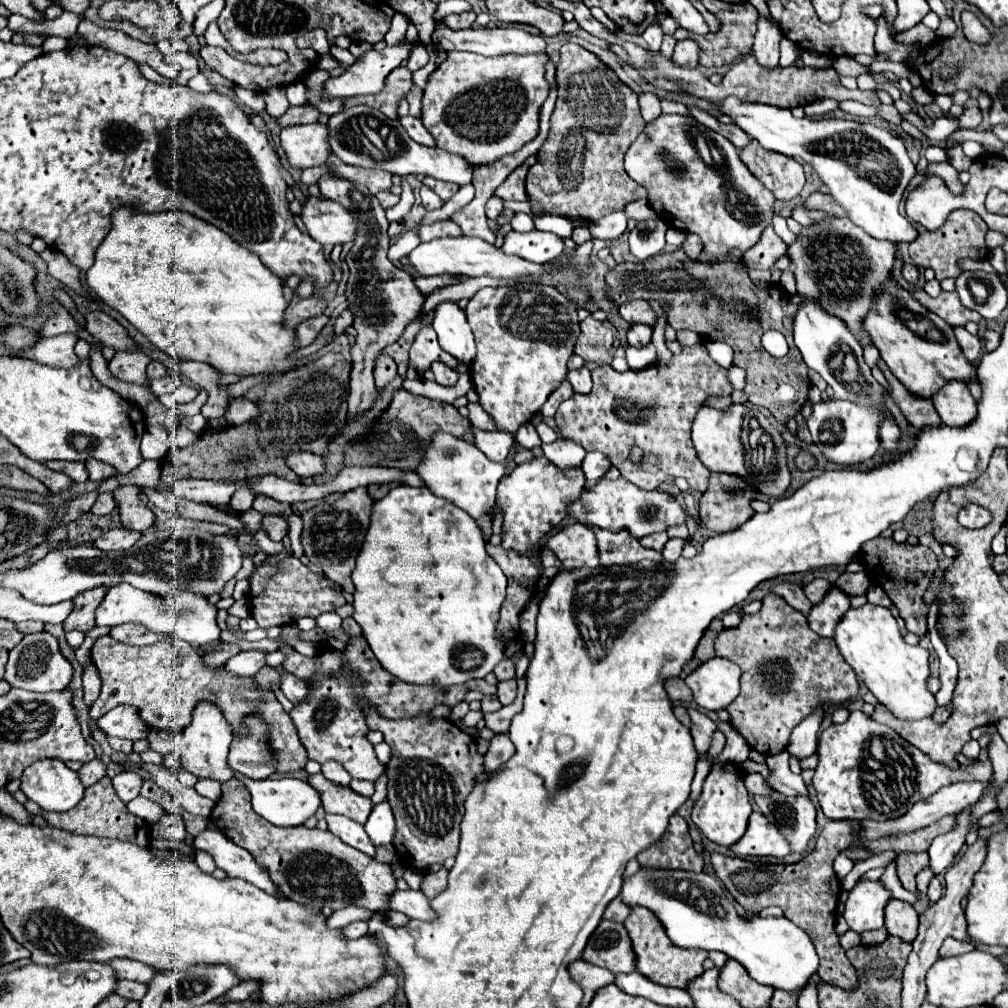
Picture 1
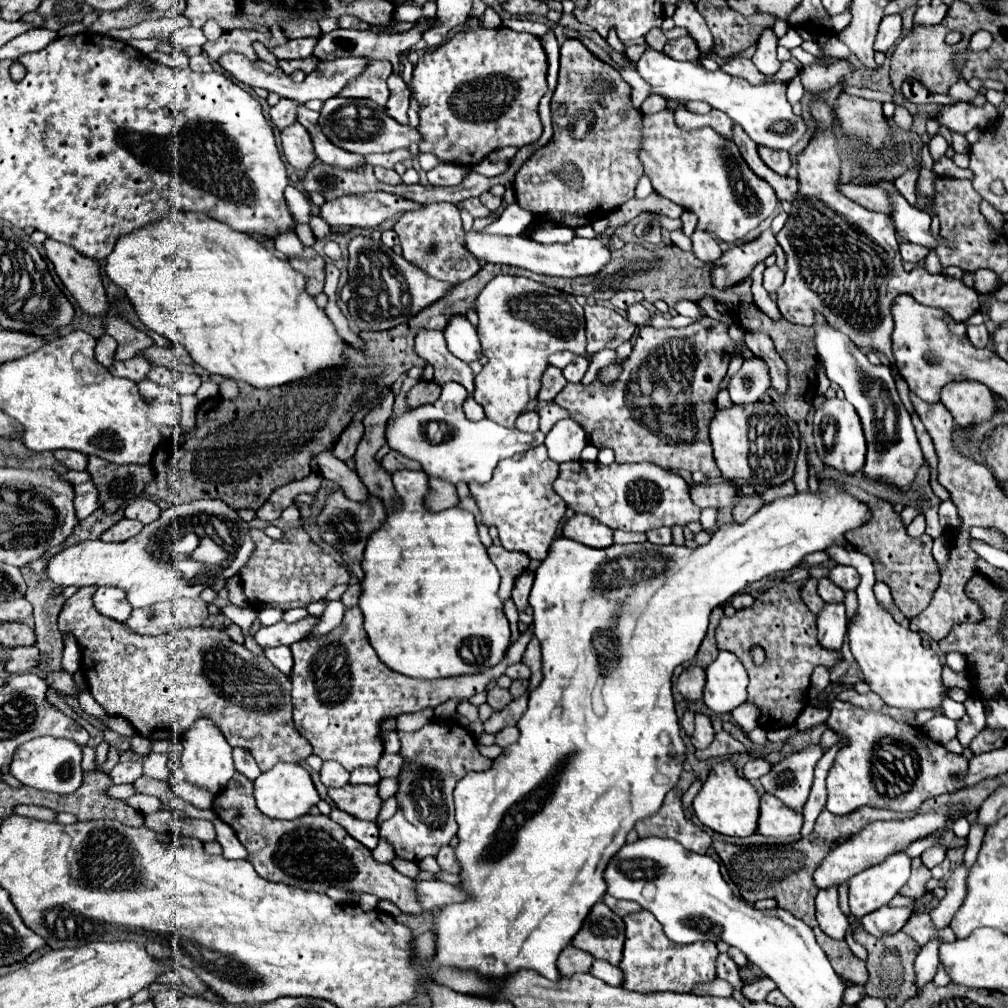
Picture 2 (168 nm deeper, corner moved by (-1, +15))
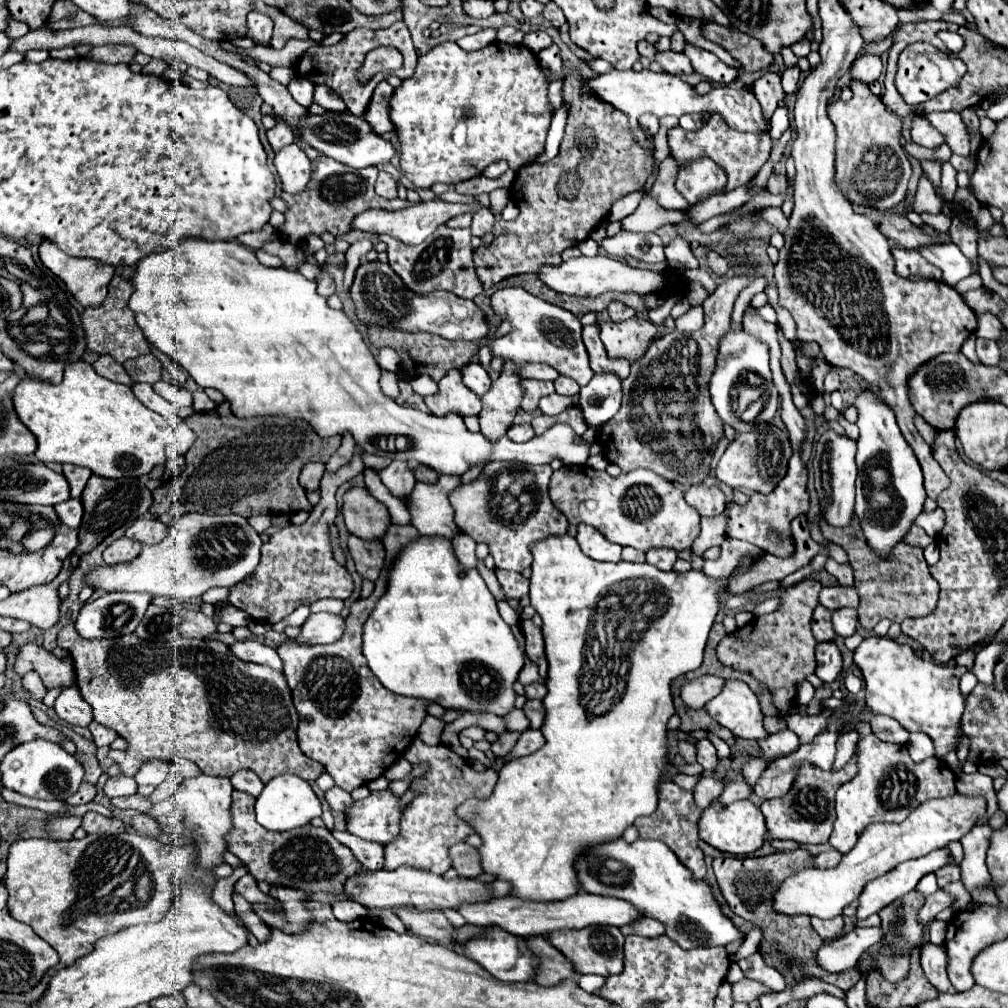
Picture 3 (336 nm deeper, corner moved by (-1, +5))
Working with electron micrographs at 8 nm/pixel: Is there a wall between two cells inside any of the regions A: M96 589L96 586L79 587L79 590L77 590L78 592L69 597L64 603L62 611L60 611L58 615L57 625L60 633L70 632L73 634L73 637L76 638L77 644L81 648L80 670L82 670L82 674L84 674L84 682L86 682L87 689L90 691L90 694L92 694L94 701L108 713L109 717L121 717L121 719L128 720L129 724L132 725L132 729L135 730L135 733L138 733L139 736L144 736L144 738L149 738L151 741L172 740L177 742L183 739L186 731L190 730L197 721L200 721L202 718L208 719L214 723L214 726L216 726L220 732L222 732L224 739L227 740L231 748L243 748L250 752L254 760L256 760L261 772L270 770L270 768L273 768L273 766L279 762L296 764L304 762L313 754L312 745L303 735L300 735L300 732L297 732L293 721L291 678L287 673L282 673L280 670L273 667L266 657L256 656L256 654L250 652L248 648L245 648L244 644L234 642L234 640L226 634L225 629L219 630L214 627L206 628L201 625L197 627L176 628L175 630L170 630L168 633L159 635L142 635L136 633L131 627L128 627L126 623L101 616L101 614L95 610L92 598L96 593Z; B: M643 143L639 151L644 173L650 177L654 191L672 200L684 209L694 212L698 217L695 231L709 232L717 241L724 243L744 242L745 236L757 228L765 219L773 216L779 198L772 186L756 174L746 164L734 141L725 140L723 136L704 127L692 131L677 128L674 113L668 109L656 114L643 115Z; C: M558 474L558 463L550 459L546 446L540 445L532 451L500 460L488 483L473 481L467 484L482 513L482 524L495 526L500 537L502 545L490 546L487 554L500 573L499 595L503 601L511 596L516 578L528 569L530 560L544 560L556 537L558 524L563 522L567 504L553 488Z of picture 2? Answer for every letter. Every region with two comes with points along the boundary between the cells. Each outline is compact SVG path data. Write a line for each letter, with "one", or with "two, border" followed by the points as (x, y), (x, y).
A: one
B: one
C: two, border (501, 546), (510, 551), (522, 552), (530, 559)

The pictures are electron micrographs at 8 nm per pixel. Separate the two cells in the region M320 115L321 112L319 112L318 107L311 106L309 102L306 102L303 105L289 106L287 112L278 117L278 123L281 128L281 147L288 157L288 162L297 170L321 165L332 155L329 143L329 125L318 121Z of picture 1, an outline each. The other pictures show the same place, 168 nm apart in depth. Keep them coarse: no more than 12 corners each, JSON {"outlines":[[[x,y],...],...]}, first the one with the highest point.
{"outlines":[[[289,106],[278,117],[280,128],[315,123],[318,107]],[[328,123],[281,128],[281,147],[297,170],[332,155]]]}

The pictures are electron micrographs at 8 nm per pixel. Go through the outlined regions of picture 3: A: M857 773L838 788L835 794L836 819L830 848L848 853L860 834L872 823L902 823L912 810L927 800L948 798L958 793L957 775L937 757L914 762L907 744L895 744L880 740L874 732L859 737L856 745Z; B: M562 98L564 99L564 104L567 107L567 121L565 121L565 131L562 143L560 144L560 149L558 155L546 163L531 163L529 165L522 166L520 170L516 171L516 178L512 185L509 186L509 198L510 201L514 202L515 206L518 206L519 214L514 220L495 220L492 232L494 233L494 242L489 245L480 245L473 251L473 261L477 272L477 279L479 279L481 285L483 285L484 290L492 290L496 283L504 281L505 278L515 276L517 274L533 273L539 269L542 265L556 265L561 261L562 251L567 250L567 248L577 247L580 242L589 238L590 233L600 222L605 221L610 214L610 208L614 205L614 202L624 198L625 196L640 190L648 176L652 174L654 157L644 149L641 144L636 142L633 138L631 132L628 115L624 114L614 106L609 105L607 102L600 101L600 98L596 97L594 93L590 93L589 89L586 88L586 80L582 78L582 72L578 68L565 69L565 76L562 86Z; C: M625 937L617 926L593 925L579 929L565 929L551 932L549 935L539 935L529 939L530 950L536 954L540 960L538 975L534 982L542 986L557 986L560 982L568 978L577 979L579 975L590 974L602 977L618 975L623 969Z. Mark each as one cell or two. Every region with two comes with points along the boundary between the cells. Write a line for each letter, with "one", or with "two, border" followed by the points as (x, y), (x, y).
A: one
B: one
C: two, border (549, 935), (548, 940), (572, 963), (579, 974)

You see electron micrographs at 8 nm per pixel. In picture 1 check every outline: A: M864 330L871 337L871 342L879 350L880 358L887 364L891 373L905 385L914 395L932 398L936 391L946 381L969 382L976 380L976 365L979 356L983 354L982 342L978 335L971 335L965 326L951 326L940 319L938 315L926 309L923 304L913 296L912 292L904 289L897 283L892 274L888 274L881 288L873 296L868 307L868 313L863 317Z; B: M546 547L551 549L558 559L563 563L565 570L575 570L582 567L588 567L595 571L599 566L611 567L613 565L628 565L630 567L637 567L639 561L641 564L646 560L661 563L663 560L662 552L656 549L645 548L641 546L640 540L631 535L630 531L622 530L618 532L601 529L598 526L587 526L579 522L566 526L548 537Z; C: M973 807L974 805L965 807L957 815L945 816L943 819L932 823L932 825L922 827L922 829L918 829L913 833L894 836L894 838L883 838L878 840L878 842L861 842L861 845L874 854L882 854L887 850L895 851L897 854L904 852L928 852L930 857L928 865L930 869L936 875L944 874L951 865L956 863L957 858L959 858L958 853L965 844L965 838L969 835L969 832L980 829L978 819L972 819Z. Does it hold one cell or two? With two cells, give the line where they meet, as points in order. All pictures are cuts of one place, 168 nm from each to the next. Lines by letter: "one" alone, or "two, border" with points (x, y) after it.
A: two, border (952, 326), (951, 330), (959, 350), (972, 364)
B: two, border (590, 526), (589, 528), (596, 541), (600, 565)
C: two, border (955, 815), (952, 827), (946, 832), (939, 834), (927, 847), (928, 851)

